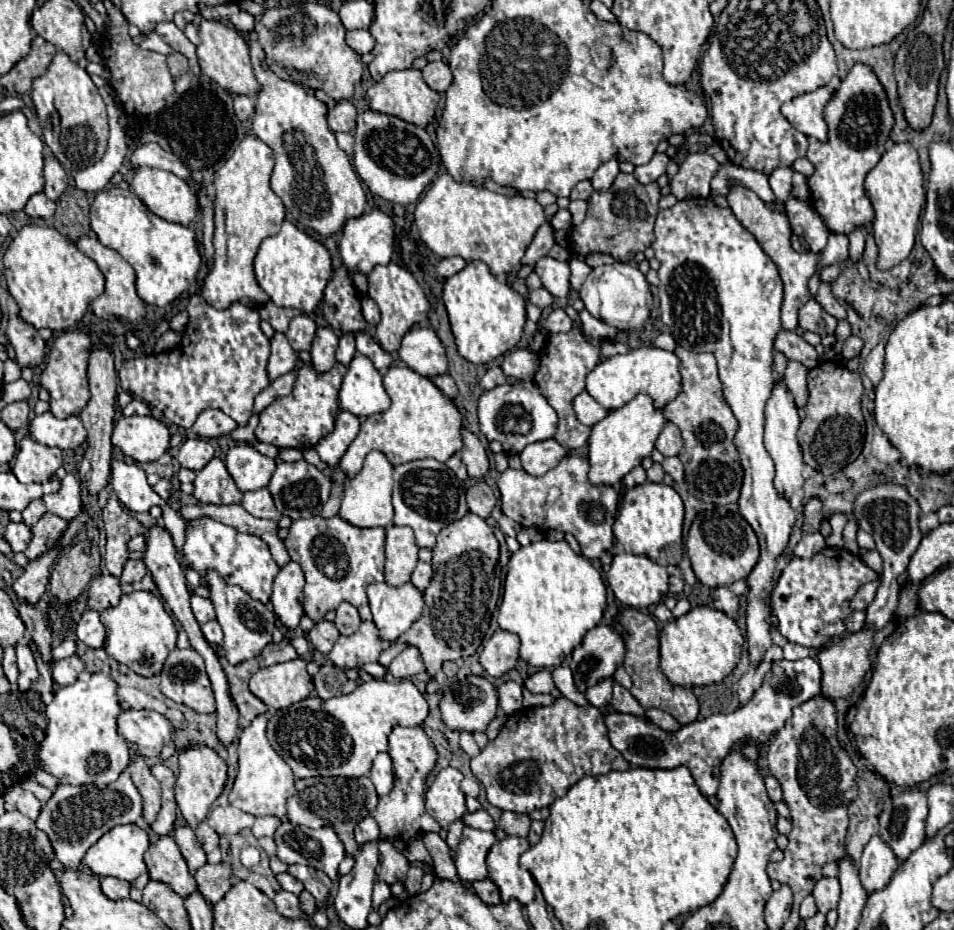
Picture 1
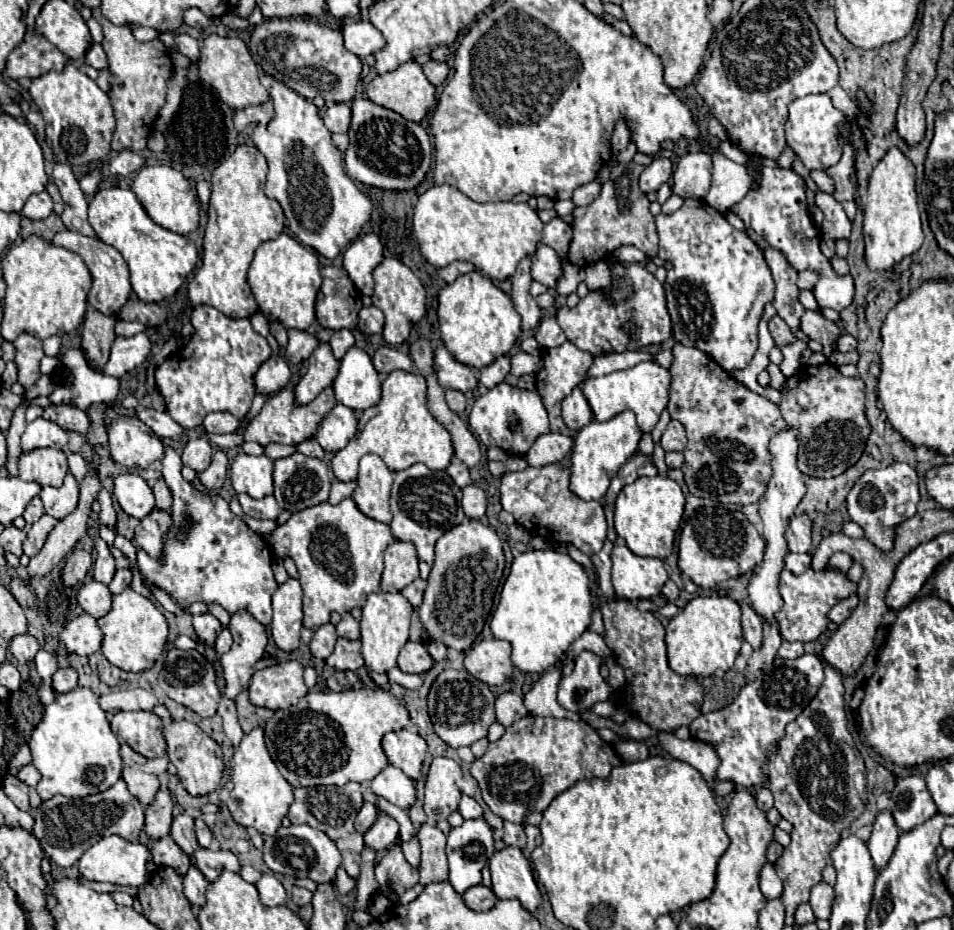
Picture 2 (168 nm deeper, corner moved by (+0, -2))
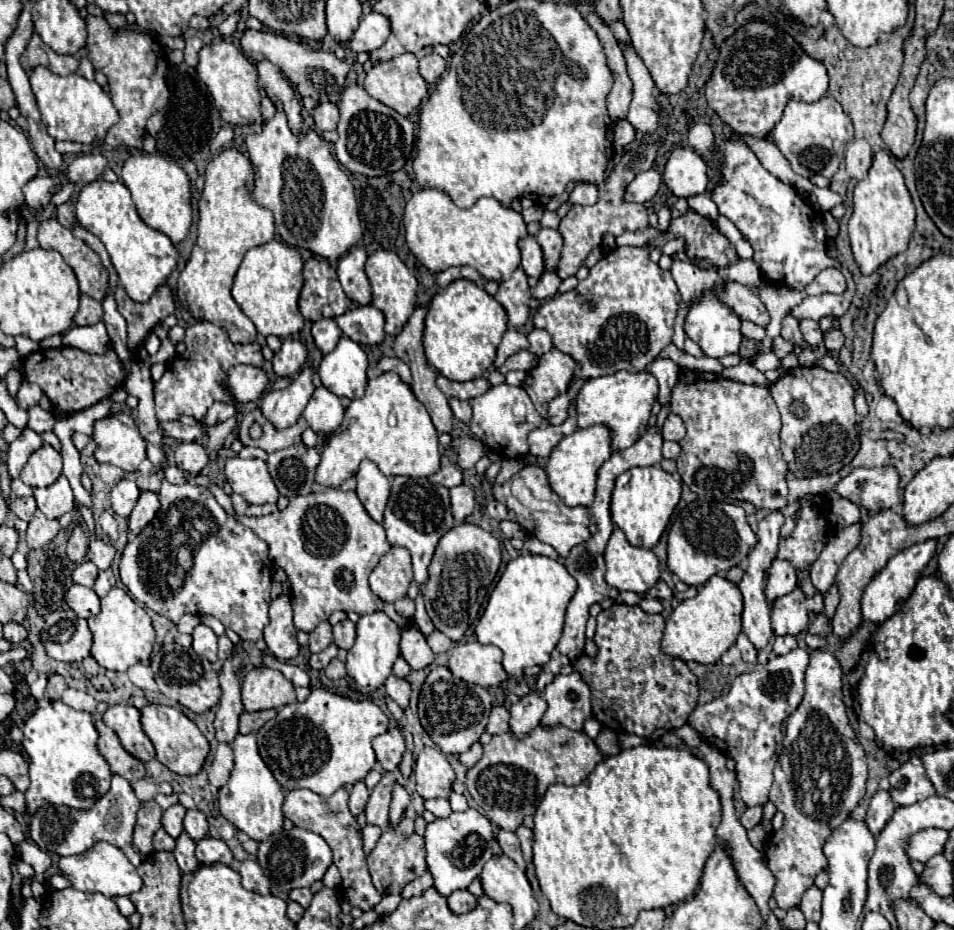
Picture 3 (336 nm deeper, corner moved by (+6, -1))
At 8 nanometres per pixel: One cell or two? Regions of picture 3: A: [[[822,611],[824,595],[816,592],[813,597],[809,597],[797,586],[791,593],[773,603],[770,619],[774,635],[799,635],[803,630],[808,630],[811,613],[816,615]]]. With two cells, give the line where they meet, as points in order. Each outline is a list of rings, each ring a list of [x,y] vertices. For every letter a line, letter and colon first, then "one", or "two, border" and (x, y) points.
A: one

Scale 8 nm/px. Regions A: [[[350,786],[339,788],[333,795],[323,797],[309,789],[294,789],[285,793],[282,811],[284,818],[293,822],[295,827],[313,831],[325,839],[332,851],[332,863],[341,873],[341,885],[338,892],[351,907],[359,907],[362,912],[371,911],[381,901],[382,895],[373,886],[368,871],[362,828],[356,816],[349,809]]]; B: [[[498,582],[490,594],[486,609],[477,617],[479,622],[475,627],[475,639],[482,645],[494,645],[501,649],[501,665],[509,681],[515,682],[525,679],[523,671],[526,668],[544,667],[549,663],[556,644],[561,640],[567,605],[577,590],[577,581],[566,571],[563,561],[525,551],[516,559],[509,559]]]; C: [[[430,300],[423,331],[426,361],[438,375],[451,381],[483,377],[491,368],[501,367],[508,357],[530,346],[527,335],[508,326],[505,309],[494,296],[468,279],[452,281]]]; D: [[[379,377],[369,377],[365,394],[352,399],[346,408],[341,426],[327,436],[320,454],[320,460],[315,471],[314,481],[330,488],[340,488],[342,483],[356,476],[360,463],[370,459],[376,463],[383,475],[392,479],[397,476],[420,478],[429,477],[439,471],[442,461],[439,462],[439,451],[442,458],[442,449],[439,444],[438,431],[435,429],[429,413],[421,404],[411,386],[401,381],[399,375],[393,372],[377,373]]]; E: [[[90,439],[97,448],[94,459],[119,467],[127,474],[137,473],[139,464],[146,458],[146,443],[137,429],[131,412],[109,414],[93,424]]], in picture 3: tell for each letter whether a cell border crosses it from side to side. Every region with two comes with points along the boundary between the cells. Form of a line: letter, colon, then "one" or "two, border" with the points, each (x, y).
A: one
B: one
C: two, border (508, 326), (501, 335), (501, 340), (496, 347), (493, 361), (494, 367)
D: one
E: one

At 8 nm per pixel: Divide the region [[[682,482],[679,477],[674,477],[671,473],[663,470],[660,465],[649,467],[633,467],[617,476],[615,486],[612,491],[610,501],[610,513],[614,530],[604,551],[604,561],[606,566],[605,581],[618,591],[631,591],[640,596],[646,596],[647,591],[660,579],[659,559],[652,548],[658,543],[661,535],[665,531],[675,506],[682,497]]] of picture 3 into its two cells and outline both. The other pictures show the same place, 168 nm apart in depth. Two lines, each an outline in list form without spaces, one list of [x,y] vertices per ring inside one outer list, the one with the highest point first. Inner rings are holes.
[[[660,465],[633,467],[617,476],[610,501],[612,522],[625,533],[629,543],[652,549],[665,531],[675,506],[682,497],[679,477],[663,470]]]
[[[614,528],[604,551],[606,566],[605,581],[618,591],[631,591],[646,596],[647,591],[660,579],[659,559],[652,549],[637,547],[625,538],[625,533]]]

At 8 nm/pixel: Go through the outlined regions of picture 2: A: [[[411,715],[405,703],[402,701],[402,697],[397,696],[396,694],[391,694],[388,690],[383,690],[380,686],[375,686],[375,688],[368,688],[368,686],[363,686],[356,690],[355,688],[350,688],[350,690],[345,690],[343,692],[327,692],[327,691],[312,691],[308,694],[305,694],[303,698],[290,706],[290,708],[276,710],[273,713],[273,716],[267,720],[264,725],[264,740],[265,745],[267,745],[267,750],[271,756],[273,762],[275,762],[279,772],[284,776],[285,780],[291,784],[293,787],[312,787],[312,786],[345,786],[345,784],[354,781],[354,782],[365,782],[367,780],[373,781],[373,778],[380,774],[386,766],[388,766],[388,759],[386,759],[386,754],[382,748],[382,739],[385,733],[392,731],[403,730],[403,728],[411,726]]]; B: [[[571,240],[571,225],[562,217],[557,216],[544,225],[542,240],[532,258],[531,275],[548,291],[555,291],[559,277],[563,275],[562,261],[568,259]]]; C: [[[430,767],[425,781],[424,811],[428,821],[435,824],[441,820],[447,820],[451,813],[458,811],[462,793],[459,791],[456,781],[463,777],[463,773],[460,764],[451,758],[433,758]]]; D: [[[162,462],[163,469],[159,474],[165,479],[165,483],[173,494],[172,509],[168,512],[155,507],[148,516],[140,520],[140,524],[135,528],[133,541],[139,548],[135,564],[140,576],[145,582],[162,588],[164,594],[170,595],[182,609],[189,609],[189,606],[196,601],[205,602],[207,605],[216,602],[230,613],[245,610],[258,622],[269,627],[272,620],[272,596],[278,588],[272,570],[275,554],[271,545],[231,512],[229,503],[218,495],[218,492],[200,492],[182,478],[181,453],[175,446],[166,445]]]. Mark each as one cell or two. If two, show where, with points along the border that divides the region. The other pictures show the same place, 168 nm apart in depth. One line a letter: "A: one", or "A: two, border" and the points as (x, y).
A: one
B: two, border (540, 243), (542, 242), (549, 246), (562, 260)
C: one
D: two, border (171, 512), (171, 525), (162, 548), (164, 559), (162, 561), (151, 557), (139, 548)

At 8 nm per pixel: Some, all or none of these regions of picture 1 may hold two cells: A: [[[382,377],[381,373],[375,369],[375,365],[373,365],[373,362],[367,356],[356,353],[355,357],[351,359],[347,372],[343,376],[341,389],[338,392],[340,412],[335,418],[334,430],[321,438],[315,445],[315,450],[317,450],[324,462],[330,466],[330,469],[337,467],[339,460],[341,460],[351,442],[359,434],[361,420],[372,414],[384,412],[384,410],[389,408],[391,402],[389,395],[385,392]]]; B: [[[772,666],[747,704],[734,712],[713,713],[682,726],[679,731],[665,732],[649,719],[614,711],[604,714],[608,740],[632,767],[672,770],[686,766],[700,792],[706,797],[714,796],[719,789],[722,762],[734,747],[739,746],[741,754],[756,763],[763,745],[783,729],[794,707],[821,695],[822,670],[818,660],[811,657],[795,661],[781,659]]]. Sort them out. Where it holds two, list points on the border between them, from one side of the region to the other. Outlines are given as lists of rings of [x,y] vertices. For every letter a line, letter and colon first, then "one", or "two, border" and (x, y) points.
A: two, border (340, 410), (346, 409), (361, 419)
B: one

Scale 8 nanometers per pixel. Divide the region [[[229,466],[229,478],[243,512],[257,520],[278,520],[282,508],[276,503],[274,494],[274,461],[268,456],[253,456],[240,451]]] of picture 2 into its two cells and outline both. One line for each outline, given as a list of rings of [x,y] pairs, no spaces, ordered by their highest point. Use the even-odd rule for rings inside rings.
[[[240,451],[234,459],[229,466],[229,478],[236,495],[245,493],[249,494],[251,498],[260,499],[274,494],[273,460],[266,456],[265,453],[261,456],[253,456],[245,454],[245,452],[242,451]]]
[[[239,493],[236,495],[237,500],[243,512],[251,518],[257,520],[278,520],[278,516],[282,513],[282,508],[276,503],[273,495],[265,496],[264,498],[251,498],[249,494]]]

